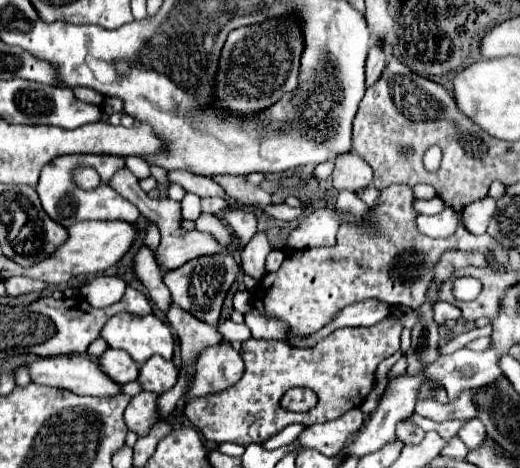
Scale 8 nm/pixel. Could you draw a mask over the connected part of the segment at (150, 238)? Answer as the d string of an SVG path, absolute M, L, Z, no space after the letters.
M153 221L147 223L147 233L145 233L145 243L155 251L159 245L159 227L155 227Z

